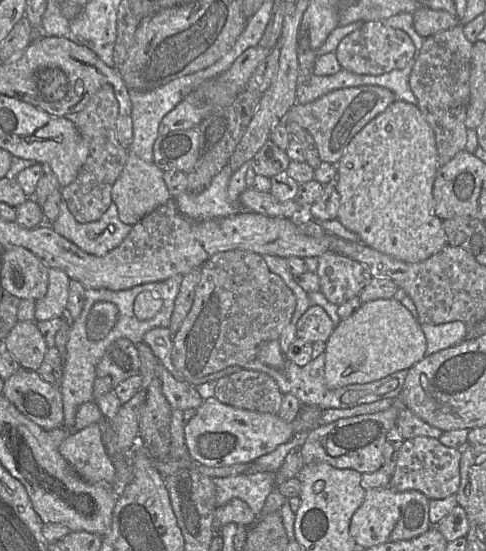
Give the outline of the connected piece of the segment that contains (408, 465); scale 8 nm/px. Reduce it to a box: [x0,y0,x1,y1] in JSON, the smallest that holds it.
[389,436,461,499]

